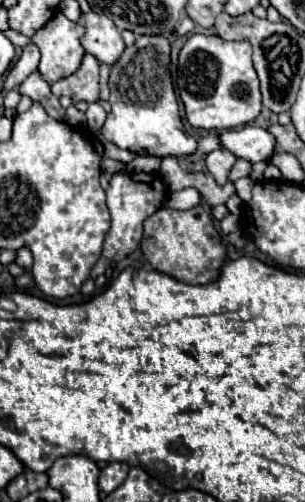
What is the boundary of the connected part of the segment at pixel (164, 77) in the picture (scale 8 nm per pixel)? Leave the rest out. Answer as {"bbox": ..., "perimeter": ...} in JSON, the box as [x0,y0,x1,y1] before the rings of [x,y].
{"bbox":[101,35,197,157],"perimeter":[[[143,35],[133,47],[127,47],[121,59],[111,67],[111,113],[107,113],[101,135],[119,149],[153,157],[185,157],[197,151],[197,139],[185,135],[181,117],[177,117],[179,105],[169,73],[169,51],[171,45],[165,37]]]}

